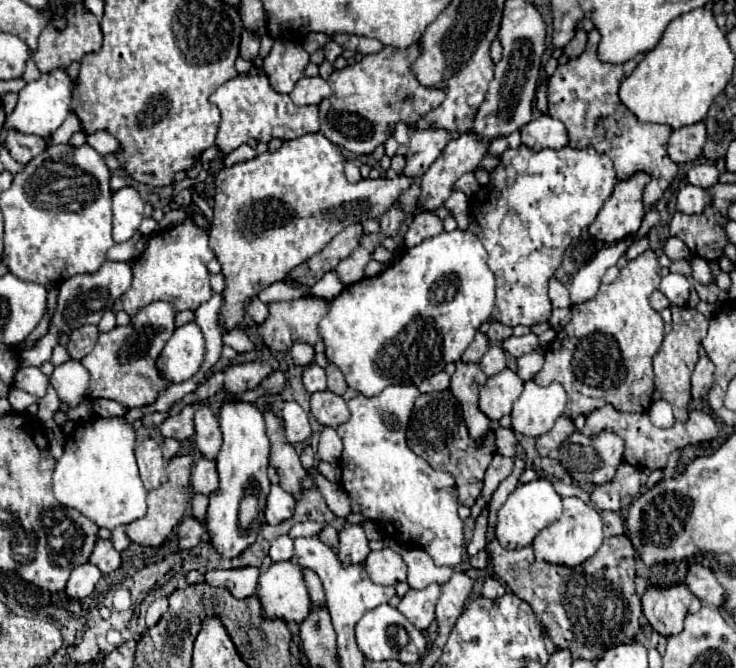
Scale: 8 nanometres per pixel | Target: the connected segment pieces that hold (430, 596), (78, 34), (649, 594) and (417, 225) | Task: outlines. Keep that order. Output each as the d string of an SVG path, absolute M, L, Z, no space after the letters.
M428 585L426 589L422 591L416 591L416 589L410 589L400 605L398 605L398 611L420 631L428 629L428 625L434 621L434 607L436 607L436 601L438 601L438 595L440 595L440 585Z
M70 9L66 19L68 19L68 27L64 31L56 31L52 25L48 25L38 39L38 49L32 55L32 59L42 73L50 73L52 69L58 69L58 67L66 69L70 67L70 63L82 61L84 55L98 53L102 49L102 29L100 29L100 21L94 15L82 9Z
M686 585L668 589L648 587L642 597L642 611L654 631L664 637L672 637L682 633L692 597L694 595Z
M424 211L418 217L414 217L414 221L410 223L406 235L404 235L404 247L414 247L418 243L422 243L424 239L430 239L434 235L440 235L442 229L442 219L438 219L434 213Z

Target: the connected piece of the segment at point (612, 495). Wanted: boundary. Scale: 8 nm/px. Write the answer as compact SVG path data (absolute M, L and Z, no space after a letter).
M622 463L616 471L616 477L604 485L596 485L590 493L592 503L602 511L620 511L628 507L634 497L640 493L640 469L634 469L628 463Z

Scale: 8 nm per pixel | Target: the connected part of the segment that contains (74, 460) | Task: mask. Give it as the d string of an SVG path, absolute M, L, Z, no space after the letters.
M94 417L88 425L76 425L54 469L54 497L106 529L128 525L144 517L146 489L138 475L134 441L134 429L122 417Z

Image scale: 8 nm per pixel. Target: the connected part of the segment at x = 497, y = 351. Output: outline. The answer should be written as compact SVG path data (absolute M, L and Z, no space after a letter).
M492 345L492 347L484 353L484 357L482 357L482 361L480 361L480 369L482 369L488 377L492 377L492 375L500 373L502 369L506 369L506 355L504 355L502 347Z

